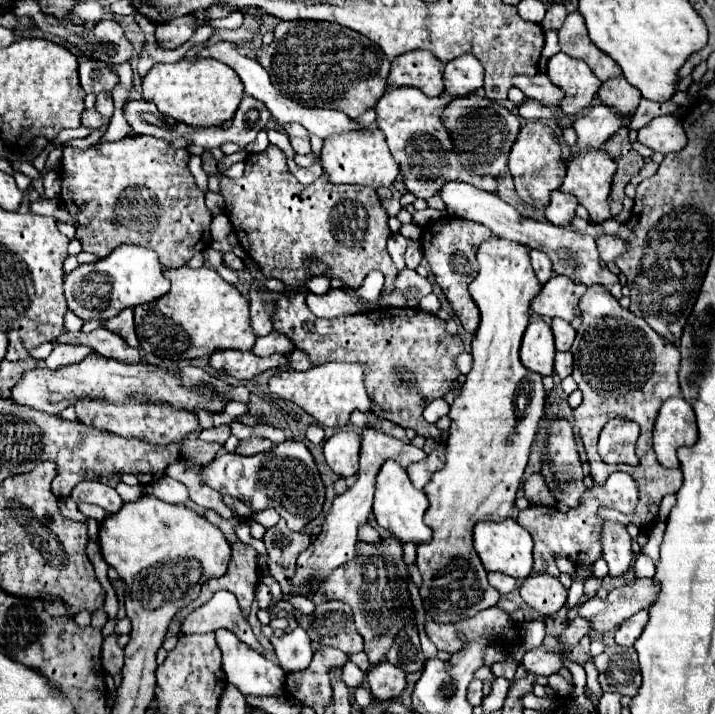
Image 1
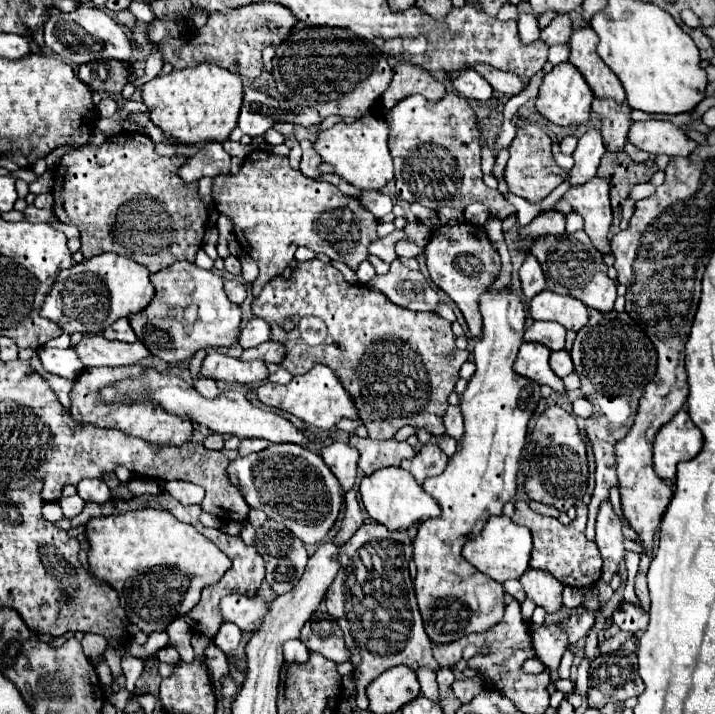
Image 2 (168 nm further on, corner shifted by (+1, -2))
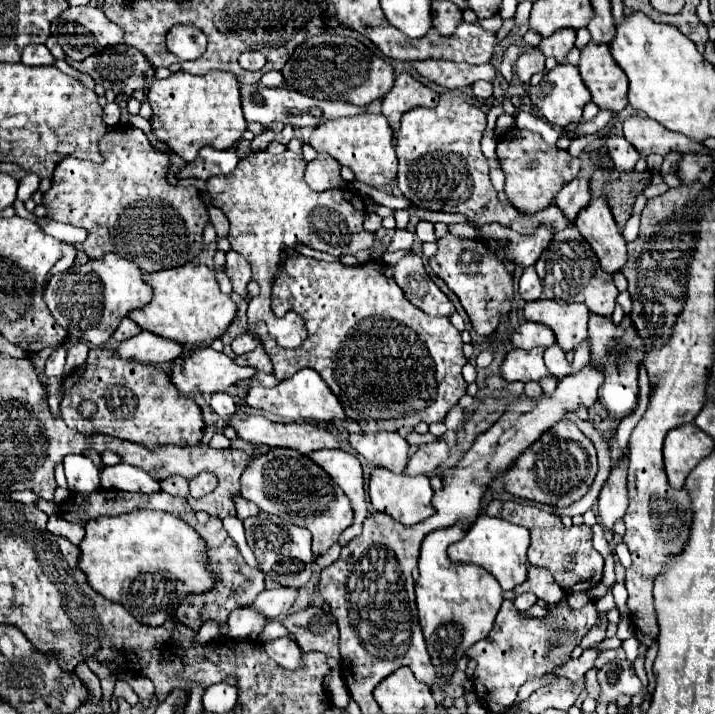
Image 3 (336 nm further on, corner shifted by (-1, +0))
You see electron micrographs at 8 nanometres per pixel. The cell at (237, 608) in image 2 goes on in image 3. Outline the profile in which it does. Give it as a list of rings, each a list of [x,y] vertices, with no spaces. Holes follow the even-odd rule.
[[[275,588],[275,590],[263,590],[257,600],[253,602],[253,608],[263,612],[267,620],[275,620],[279,614],[287,612],[297,598],[297,588]]]

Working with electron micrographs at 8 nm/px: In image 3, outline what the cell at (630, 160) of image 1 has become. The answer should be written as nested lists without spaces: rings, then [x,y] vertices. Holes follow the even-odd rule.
[[[597,168],[589,178],[589,190],[593,198],[605,198],[615,222],[619,228],[625,226],[625,222],[631,218],[631,210],[635,204],[635,198],[639,192],[645,190],[649,180],[649,172],[637,174],[637,172],[605,172]]]

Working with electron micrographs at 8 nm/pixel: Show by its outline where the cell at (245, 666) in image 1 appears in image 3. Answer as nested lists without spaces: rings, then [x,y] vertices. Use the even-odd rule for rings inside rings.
[[[253,608],[235,610],[229,616],[229,638],[235,640],[257,640],[261,630],[265,628],[267,620],[261,612],[253,612]]]

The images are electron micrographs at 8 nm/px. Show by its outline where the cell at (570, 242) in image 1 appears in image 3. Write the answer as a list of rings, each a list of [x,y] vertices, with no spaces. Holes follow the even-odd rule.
[[[575,226],[555,232],[553,240],[537,260],[535,270],[543,282],[543,298],[557,302],[583,302],[593,314],[601,314],[607,318],[613,314],[617,304],[615,300],[619,296],[613,278],[599,268],[597,256]]]

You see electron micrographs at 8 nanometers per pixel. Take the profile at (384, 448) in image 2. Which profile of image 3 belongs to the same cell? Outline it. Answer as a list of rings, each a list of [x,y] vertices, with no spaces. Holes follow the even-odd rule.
[[[397,432],[349,434],[349,444],[373,466],[401,474],[407,464],[409,444]]]

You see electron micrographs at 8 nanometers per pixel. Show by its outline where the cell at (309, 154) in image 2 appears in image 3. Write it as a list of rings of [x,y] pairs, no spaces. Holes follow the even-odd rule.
[[[321,152],[313,162],[307,164],[305,180],[317,192],[325,192],[331,188],[345,188],[347,182],[341,178],[339,172],[341,172],[339,162],[333,160],[329,154]]]

